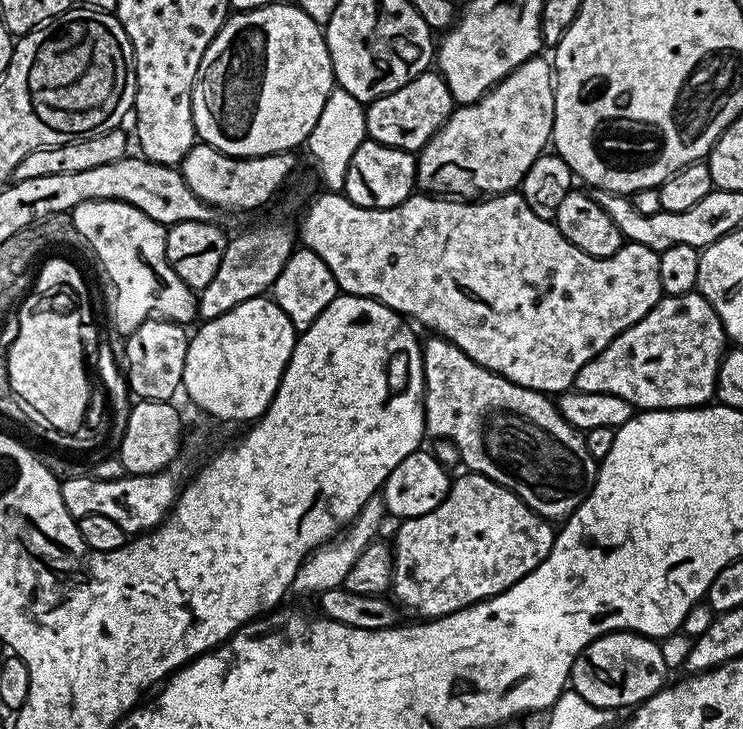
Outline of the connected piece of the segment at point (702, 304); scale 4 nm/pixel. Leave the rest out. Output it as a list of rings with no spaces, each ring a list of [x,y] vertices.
[[[691,291],[677,296],[661,295],[658,303],[634,326],[618,334],[582,370],[578,370],[574,385],[577,392],[618,394],[636,410],[661,408],[703,408],[716,395],[716,379],[726,351],[724,327],[710,302],[701,292]]]

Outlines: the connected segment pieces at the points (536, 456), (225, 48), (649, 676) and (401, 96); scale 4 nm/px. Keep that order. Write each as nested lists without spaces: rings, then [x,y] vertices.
[[[432,334],[422,344],[424,367],[424,430],[436,440],[452,439],[463,466],[502,486],[506,486],[526,506],[549,522],[560,522],[590,494],[596,481],[598,462],[586,450],[583,435],[562,418],[557,401],[551,395],[518,386],[490,370],[478,366],[458,346]]]
[[[269,2],[258,10],[233,11],[210,42],[192,87],[192,121],[197,137],[231,156],[292,152],[307,141],[334,87],[324,28],[295,3]]]
[[[611,632],[599,636],[578,654],[572,667],[570,688],[599,708],[628,710],[665,687],[667,676],[670,669],[662,662],[662,650],[657,641],[636,632]]]
[[[423,72],[418,74],[418,78],[406,82],[406,86],[371,101],[365,107],[367,139],[376,140],[382,146],[394,146],[398,150],[419,153],[450,118],[453,107],[452,95],[439,72]]]

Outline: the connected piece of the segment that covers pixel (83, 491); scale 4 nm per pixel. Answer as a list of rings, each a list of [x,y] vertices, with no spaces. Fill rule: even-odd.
[[[171,471],[156,472],[153,476],[118,477],[117,480],[95,480],[90,474],[87,476],[72,476],[61,483],[62,502],[66,502],[66,510],[74,517],[86,514],[102,514],[118,526],[126,534],[143,534],[152,531],[167,518],[178,495],[178,484],[171,476]]]

